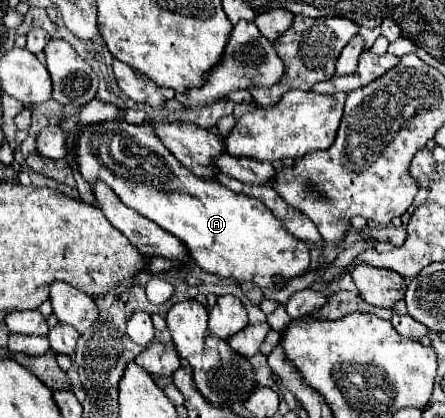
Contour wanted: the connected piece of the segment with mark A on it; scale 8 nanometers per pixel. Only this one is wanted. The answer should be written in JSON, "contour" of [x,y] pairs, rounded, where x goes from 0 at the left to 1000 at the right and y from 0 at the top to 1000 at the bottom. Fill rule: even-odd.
{"contour":[[[231,289],[222,299],[200,299],[187,309],[187,318],[178,318],[178,337],[169,337],[169,356],[155,356],[155,376],[204,447],[218,433],[240,438],[285,495],[303,500],[312,514],[353,533],[362,548],[402,567],[425,596],[429,624],[465,653],[519,663],[537,677],[569,672],[582,687],[627,691],[627,667],[649,672],[694,644],[694,596],[663,567],[654,572],[654,562],[587,481],[560,467],[524,462],[497,438],[470,438],[438,423],[393,380],[384,361],[375,361],[339,299],[294,299],[281,289]]]}

